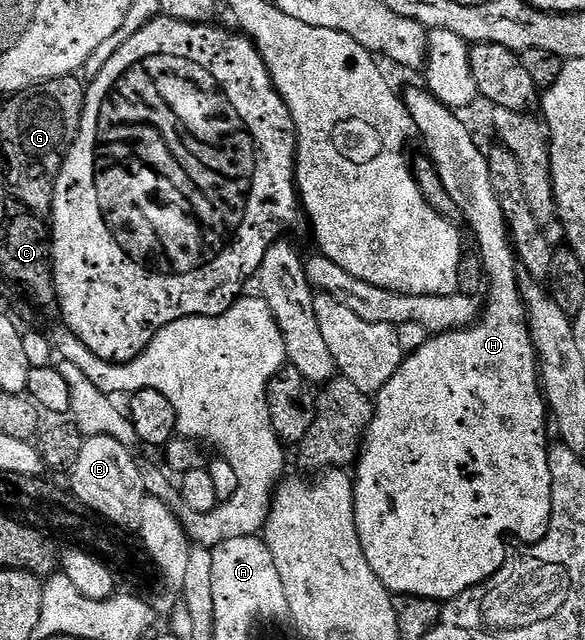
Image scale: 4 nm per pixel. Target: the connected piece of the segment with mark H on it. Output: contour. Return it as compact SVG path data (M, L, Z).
M422 87L411 88L402 93L403 104L415 123L418 139L423 139L426 155L430 156L441 182L445 182L445 190L449 190L449 198L457 202L457 210L461 220L471 227L471 236L479 247L479 260L487 271L487 280L491 285L487 288L487 304L482 305L481 315L469 328L458 328L455 332L441 332L432 335L417 351L410 353L404 359L403 365L389 378L389 382L378 392L374 401L375 416L363 437L363 447L357 463L353 468L353 483L355 485L355 521L357 534L361 538L361 550L365 550L365 558L369 558L369 566L373 566L373 574L392 594L405 596L424 596L430 600L446 602L454 600L462 592L468 592L473 586L484 584L509 558L507 552L507 536L516 536L520 545L536 544L549 530L551 521L551 475L549 474L549 458L547 450L547 428L549 432L549 409L543 395L539 378L539 365L535 355L535 347L531 341L531 329L527 327L527 308L519 293L520 271L517 269L515 249L511 243L511 235L507 232L505 214L501 214L501 205L497 203L497 194L493 194L493 182L489 179L489 162L487 152L479 149L477 141L471 137L469 129L463 125L462 115L436 100L430 92Z

